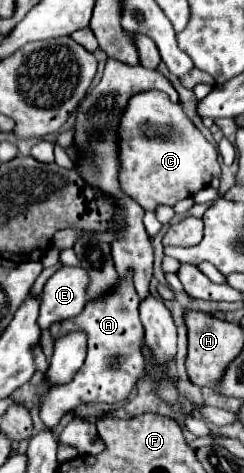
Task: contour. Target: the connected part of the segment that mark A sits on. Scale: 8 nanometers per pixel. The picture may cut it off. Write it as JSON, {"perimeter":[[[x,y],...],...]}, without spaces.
{"perimeter":[[[128,274],[128,278],[122,278],[116,290],[112,290],[108,296],[104,296],[98,302],[88,302],[80,316],[58,322],[50,328],[54,338],[60,338],[72,330],[84,330],[88,336],[88,356],[84,366],[74,376],[74,380],[68,384],[50,386],[40,396],[40,420],[50,430],[56,430],[62,416],[80,404],[122,402],[130,394],[138,378],[146,374],[148,360],[140,352],[140,344],[144,342],[144,326],[140,324],[140,318],[138,318],[138,304],[140,304],[140,298]]]}

